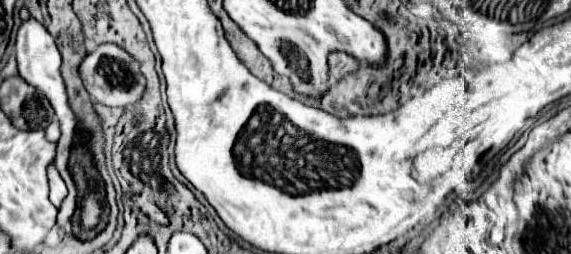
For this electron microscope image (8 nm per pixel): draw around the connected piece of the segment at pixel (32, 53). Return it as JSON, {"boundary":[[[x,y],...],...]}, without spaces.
{"boundary":[[[28,18],[22,22],[18,34],[16,34],[16,60],[18,60],[18,74],[32,86],[36,86],[42,94],[46,94],[46,98],[50,100],[56,116],[58,116],[58,122],[60,122],[60,128],[62,128],[62,136],[58,140],[58,154],[56,154],[56,170],[60,174],[60,178],[66,182],[68,186],[68,196],[66,200],[62,202],[62,206],[59,208],[57,216],[57,226],[69,231],[71,229],[72,216],[74,216],[74,210],[76,210],[76,196],[78,196],[78,190],[76,190],[76,184],[70,176],[70,170],[68,170],[68,158],[70,158],[70,146],[72,146],[72,132],[74,132],[74,124],[76,124],[76,118],[74,118],[74,112],[70,110],[68,106],[68,98],[66,98],[66,88],[64,88],[64,80],[60,76],[60,52],[54,44],[54,38],[48,34],[48,30],[36,22],[36,18]]]}

